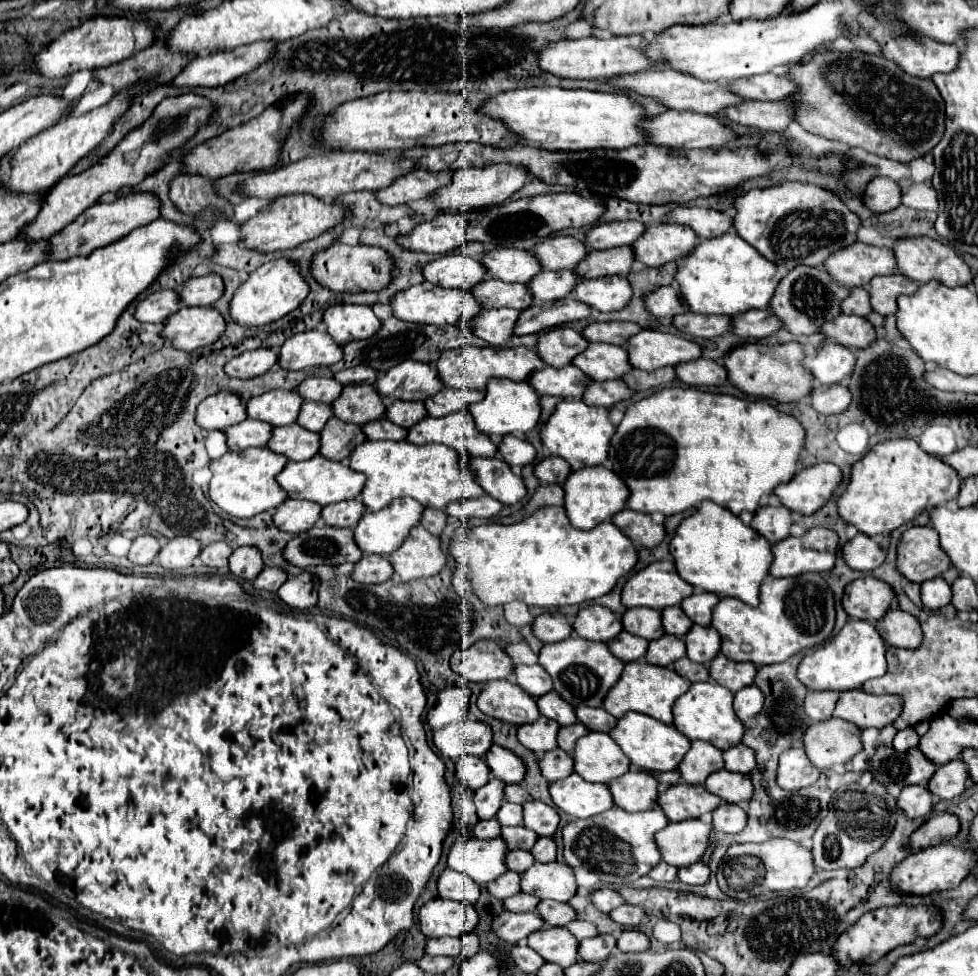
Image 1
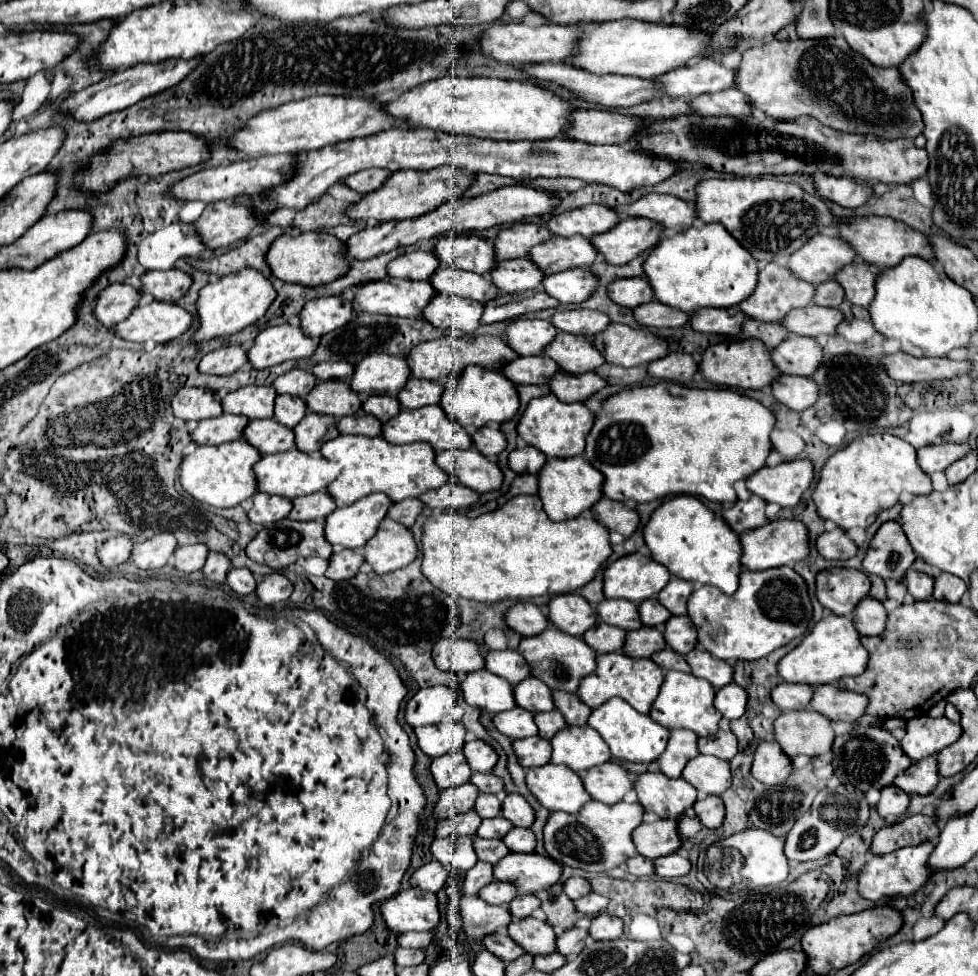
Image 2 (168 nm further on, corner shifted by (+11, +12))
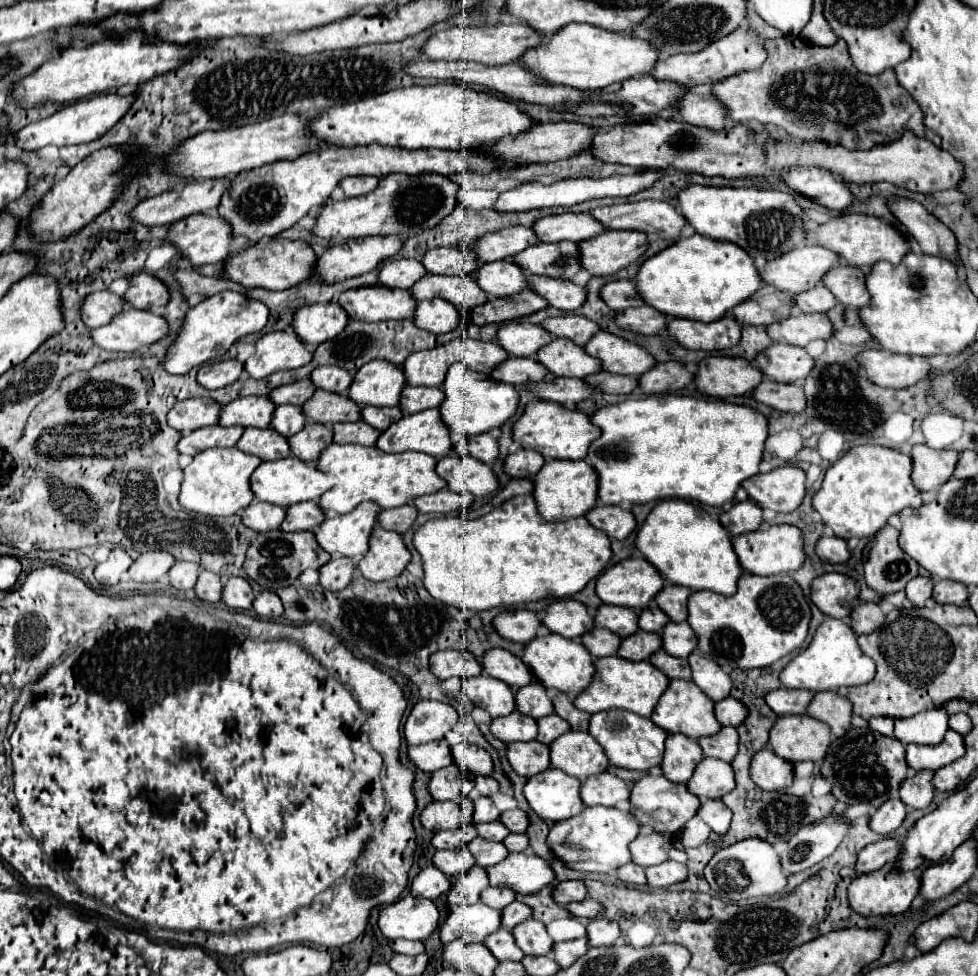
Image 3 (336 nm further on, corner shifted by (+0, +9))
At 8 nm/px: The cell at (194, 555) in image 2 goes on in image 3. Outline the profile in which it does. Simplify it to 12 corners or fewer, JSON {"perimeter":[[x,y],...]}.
{"perimeter":[[176,562],[168,572],[170,586],[192,590],[200,570]]}

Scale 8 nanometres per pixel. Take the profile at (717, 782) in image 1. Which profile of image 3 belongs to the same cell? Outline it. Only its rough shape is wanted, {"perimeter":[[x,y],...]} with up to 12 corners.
{"perimeter":[[704,758],[686,786],[700,800],[734,788],[732,766]]}

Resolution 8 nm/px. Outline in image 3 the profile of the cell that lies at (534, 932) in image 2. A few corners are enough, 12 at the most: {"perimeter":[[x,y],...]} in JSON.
{"perimeter":[[524,920],[512,930],[528,956],[552,950],[552,938],[538,920]]}

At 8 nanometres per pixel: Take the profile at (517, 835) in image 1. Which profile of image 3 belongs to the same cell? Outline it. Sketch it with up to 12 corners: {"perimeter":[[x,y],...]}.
{"perimeter":[[502,822],[476,824],[480,838],[502,842],[510,830]]}

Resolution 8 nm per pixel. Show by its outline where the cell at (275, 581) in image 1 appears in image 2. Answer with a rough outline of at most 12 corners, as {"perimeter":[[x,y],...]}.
{"perimeter":[[247,567],[231,569],[227,583],[239,595],[253,593],[257,579]]}

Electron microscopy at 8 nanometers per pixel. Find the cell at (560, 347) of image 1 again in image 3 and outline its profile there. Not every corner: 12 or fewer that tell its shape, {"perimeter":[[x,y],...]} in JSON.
{"perimeter":[[518,320],[500,326],[498,344],[510,356],[532,358],[552,336]]}

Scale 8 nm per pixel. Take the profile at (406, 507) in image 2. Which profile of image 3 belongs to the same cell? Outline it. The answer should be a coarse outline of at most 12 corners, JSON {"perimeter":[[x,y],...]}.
{"perimeter":[[412,504],[382,510],[378,526],[402,534],[414,524]]}

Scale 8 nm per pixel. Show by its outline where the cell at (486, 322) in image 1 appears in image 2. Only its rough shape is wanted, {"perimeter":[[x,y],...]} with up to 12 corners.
{"perimeter":[[435,295],[423,315],[439,329],[481,327],[483,303]]}

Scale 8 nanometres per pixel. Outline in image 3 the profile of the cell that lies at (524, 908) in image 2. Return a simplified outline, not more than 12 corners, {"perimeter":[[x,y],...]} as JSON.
{"perimeter":[[512,902],[502,910],[502,928],[530,918],[530,908]]}

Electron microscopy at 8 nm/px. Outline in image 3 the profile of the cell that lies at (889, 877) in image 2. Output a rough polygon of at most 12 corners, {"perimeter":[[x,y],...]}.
{"perimeter":[[884,868],[854,878],[848,904],[862,916],[902,914],[920,874]]}

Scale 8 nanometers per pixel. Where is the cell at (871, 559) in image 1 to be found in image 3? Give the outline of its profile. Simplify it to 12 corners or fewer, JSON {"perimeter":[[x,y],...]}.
{"perimeter":[[820,538],[816,554],[820,560],[840,564],[850,558],[840,538]]}

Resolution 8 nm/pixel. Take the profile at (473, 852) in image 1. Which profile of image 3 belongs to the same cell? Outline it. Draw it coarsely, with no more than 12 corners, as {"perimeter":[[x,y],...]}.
{"perimeter":[[466,848],[438,850],[434,866],[446,876],[464,874],[474,866]]}

